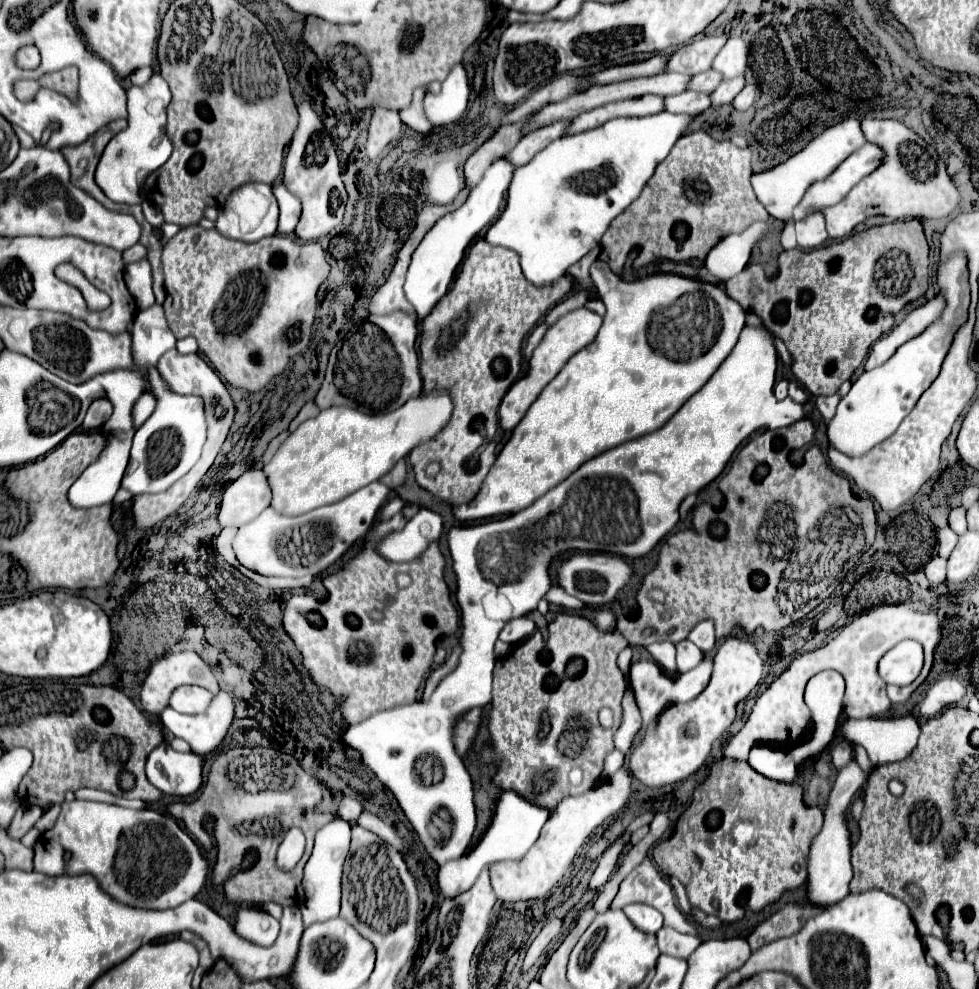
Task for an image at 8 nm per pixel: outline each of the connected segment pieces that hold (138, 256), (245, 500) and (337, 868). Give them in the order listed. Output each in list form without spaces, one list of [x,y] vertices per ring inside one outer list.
[[[135,244],[135,246],[131,246],[129,250],[125,250],[123,256],[125,256],[125,264],[129,264],[129,262],[133,262],[133,260],[143,260],[143,258],[147,256],[147,248],[141,246],[141,244]]]
[[[251,468],[225,488],[217,520],[221,526],[247,524],[269,506],[269,500],[271,492],[265,474],[259,468]]]
[[[333,818],[333,822],[325,824],[315,834],[315,846],[313,854],[305,864],[303,870],[303,890],[305,890],[305,904],[301,906],[303,912],[303,924],[315,924],[325,922],[335,916],[339,916],[339,900],[341,900],[341,872],[343,862],[349,852],[349,840],[351,840],[351,826],[349,822],[341,818]]]

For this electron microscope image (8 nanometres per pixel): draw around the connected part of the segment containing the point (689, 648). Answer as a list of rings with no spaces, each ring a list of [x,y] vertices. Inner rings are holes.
[[[683,640],[677,644],[677,670],[679,672],[687,672],[691,668],[695,668],[701,660],[703,660],[703,652],[689,640]]]

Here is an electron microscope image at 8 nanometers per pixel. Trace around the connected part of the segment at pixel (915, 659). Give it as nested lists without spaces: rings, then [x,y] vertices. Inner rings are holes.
[[[903,640],[879,660],[877,672],[887,684],[911,684],[923,666],[923,648],[915,640]]]

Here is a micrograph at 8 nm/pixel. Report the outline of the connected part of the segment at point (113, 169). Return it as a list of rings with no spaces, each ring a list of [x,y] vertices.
[[[153,74],[151,80],[143,86],[131,86],[127,90],[127,112],[129,112],[129,126],[121,132],[117,132],[109,144],[105,146],[105,152],[101,156],[101,162],[95,172],[95,182],[105,192],[107,198],[121,202],[121,204],[141,204],[141,184],[145,178],[163,166],[171,156],[171,140],[165,136],[165,122],[167,122],[167,104],[171,100],[171,92],[167,82]]]

